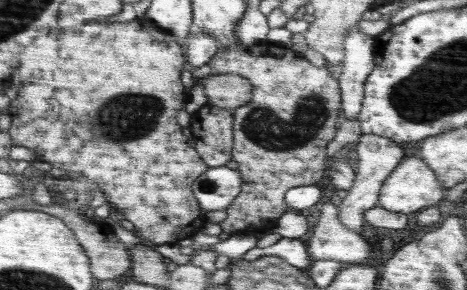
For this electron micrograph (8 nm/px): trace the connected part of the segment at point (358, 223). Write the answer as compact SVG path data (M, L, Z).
M362 134L354 149L357 153L357 162L354 164L356 173L351 188L339 194L336 198L337 218L341 226L355 232L361 232L365 224L365 212L376 207L381 187L393 169L405 158L403 148L399 143L393 142L390 138L373 134Z

